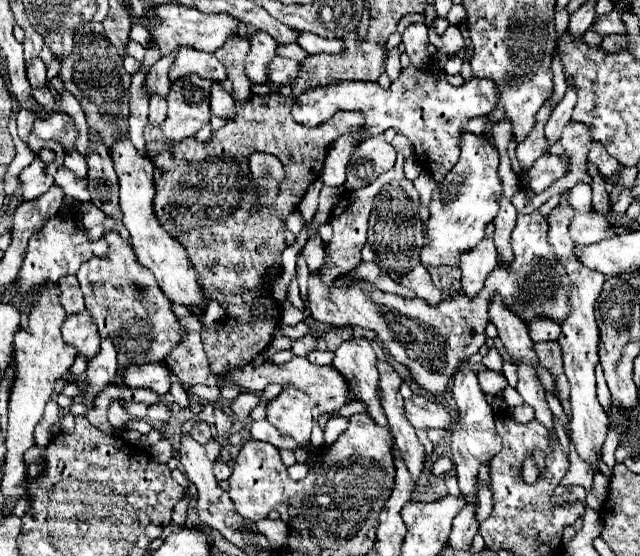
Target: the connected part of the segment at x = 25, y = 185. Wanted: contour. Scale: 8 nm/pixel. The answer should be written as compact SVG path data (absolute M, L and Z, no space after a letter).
M34 132L30 134L30 144L28 144L34 152L38 152L40 148L52 148L56 152L56 160L52 164L44 164L40 158L36 158L30 166L26 166L18 180L20 180L20 186L22 186L22 200L28 202L28 200L36 200L38 196L42 196L44 192L50 190L50 186L54 186L54 174L56 170L62 166L62 160L64 160L64 155L66 150L60 142L56 140L40 140Z

